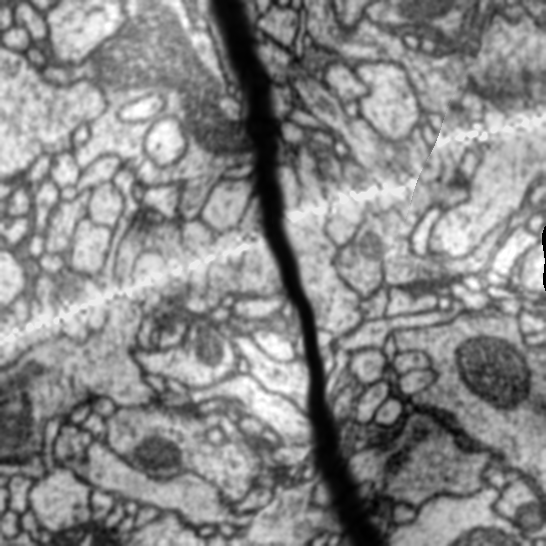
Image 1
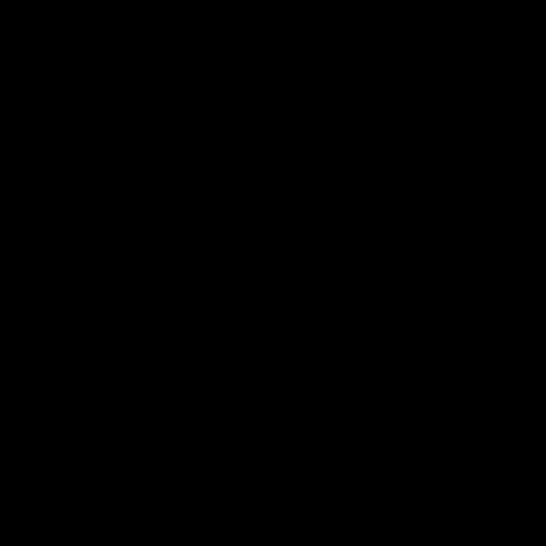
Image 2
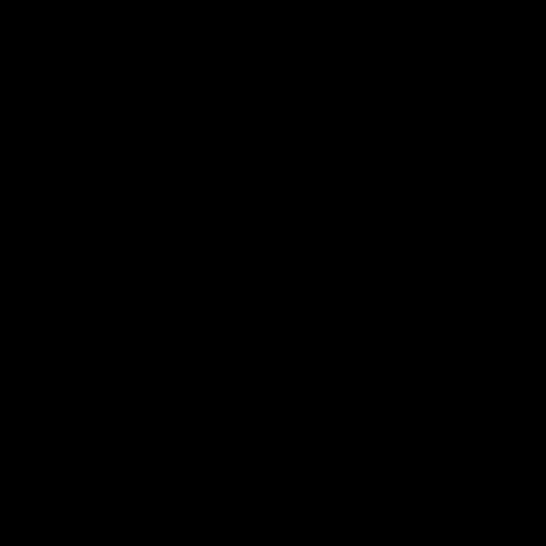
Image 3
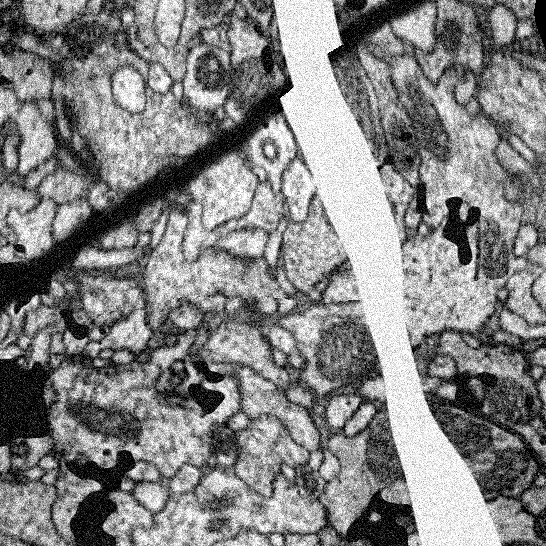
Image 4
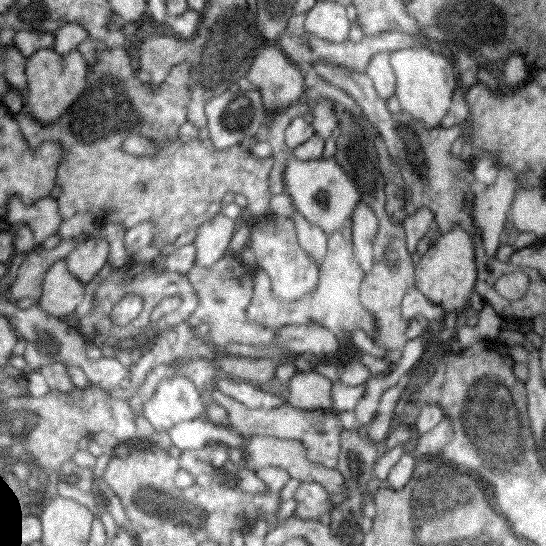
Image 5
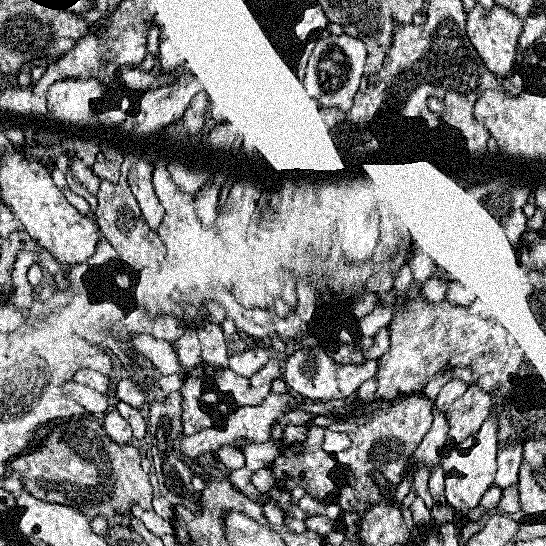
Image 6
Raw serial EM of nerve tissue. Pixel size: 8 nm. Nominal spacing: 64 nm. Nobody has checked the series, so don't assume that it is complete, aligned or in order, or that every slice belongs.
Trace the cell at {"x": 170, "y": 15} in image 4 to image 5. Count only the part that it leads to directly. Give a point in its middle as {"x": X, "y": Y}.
{"x": 185, "y": 183}

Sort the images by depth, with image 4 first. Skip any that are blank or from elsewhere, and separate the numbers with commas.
4, 5, 6, 1

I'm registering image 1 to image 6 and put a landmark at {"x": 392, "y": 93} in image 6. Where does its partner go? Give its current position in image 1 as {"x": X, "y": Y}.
{"x": 209, "y": 98}

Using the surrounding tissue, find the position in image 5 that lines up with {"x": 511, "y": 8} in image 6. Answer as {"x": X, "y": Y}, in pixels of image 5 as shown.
{"x": 34, "y": 48}

